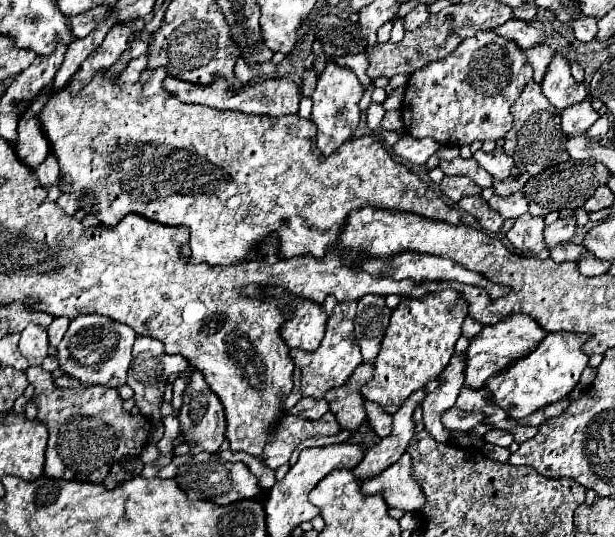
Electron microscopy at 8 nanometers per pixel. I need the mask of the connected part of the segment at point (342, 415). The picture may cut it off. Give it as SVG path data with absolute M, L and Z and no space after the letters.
M361 363L343 387L325 393L331 413L345 431L355 431L365 421L365 407L359 389L365 381L369 381L369 377L373 377L373 365Z

